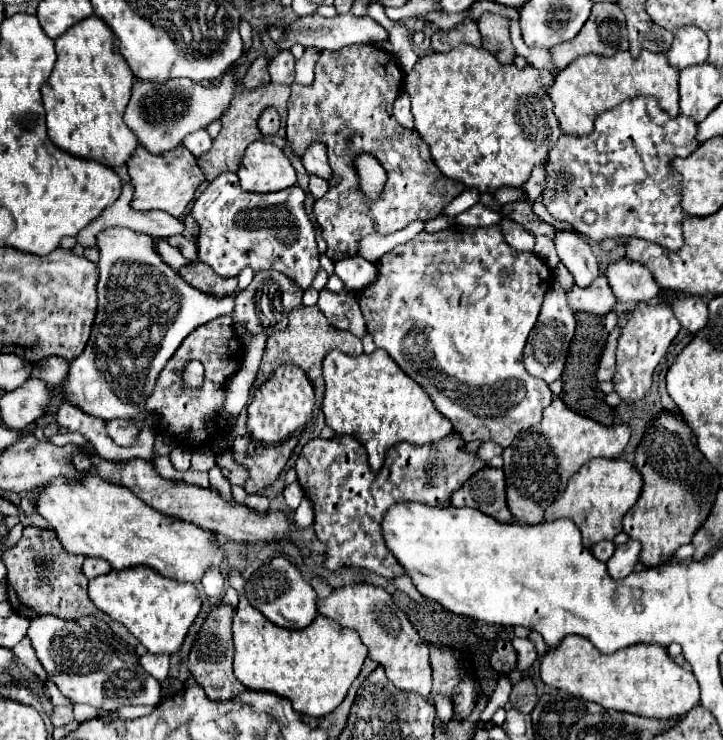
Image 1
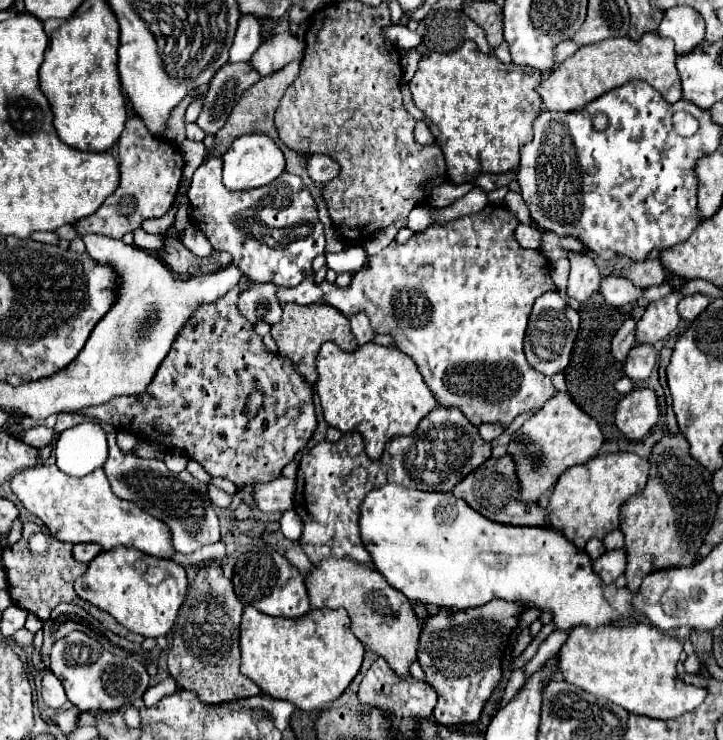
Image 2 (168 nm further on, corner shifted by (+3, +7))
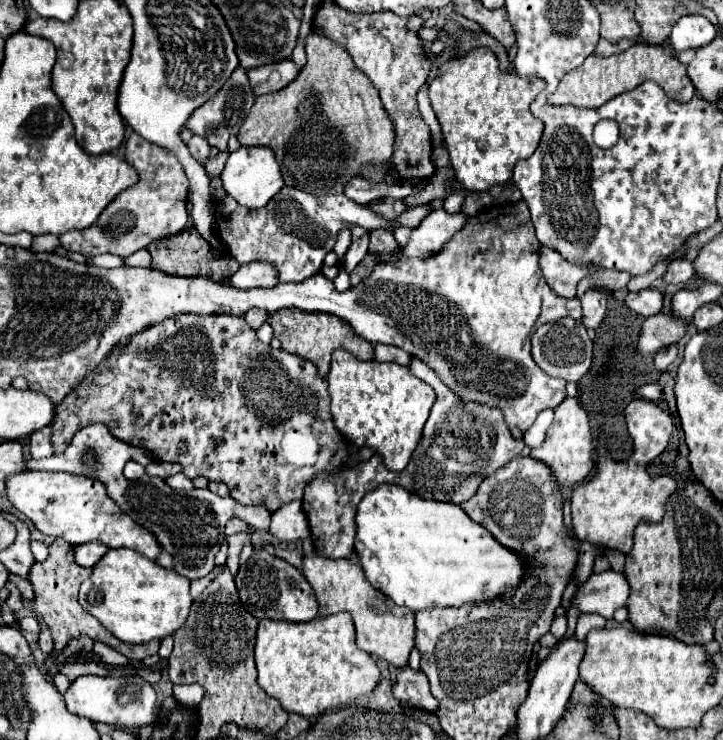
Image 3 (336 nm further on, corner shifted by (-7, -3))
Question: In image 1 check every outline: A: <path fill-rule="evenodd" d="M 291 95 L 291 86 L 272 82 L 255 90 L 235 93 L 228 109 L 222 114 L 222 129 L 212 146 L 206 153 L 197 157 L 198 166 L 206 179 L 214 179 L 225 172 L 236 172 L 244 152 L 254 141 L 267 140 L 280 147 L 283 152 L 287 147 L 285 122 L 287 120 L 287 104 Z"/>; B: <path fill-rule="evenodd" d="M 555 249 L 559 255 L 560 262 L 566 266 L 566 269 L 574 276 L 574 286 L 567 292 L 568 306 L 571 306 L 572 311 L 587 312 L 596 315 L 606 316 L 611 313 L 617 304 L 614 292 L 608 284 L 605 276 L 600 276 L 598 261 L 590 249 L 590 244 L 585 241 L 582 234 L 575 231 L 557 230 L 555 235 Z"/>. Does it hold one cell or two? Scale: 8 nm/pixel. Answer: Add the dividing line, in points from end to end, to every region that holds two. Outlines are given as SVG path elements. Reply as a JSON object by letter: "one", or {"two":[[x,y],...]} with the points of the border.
{"A":{"two":[[264,138],[256,123],[268,107],[279,114],[280,127],[267,138]]},"B":{"two":[[599,275],[586,288],[575,284]]}}

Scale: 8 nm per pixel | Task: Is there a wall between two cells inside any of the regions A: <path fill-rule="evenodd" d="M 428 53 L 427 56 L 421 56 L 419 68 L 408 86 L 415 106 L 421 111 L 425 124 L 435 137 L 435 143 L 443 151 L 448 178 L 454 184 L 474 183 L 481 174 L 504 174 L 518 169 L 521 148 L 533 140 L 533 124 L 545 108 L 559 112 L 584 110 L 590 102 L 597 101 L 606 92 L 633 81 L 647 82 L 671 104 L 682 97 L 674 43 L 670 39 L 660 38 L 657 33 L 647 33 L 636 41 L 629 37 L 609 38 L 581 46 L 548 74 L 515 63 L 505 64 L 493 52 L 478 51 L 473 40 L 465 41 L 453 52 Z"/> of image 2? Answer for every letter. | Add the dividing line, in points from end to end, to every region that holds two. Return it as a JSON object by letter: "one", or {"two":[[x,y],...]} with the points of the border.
{"A":{"two":[[545,74],[535,88],[545,107]]}}

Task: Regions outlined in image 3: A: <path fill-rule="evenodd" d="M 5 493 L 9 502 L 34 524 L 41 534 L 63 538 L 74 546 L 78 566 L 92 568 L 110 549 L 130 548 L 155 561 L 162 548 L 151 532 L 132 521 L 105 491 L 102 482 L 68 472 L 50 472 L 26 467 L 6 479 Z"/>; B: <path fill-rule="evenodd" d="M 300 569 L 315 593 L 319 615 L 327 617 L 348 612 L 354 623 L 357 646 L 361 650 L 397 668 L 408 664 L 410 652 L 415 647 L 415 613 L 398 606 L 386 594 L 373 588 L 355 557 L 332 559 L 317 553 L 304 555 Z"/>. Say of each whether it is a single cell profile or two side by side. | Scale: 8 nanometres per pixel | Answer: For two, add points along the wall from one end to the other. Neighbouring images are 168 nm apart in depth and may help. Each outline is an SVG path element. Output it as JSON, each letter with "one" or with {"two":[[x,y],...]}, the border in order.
{"A":{"two":[[74,546],[83,544],[86,541],[99,540],[109,549]]},"B":"one"}

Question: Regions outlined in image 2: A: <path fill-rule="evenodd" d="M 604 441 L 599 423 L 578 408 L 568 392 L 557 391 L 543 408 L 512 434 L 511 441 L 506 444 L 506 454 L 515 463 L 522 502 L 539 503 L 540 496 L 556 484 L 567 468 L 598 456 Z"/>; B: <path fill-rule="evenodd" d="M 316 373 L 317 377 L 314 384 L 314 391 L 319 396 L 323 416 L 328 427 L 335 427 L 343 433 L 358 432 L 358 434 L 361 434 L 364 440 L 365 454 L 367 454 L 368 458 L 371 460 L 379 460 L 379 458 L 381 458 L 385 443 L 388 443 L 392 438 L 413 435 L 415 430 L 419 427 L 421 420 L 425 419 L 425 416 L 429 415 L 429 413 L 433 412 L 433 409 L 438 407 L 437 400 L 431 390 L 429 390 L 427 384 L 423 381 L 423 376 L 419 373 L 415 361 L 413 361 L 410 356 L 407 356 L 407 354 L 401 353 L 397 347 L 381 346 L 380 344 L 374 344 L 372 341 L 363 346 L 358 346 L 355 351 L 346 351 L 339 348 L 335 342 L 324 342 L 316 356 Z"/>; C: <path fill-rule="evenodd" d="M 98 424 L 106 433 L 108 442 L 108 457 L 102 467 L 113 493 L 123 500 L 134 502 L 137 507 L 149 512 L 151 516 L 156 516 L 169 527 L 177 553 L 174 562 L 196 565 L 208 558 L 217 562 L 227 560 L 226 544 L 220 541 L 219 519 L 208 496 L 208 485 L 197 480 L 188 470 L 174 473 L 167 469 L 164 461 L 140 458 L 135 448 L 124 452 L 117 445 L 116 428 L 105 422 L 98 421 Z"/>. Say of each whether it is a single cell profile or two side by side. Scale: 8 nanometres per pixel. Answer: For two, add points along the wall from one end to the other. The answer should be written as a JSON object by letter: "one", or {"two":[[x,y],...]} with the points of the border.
{"A":"one","B":"one","C":{"two":[[220,541],[202,545],[190,553],[177,553]]}}

